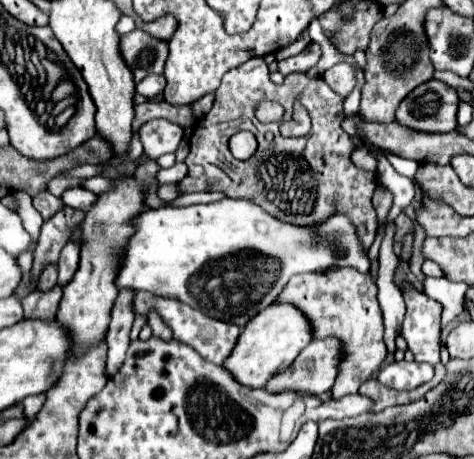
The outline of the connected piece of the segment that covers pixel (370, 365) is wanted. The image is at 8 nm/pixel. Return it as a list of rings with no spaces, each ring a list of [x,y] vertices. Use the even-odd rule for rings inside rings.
[[[338,268],[322,274],[292,276],[278,298],[280,302],[294,304],[302,308],[304,314],[308,314],[314,338],[334,336],[344,342],[344,364],[340,364],[340,374],[330,390],[332,398],[356,394],[360,384],[366,382],[386,358],[386,344],[382,338],[382,310],[378,306],[376,292],[378,288],[370,274],[360,274],[354,268]]]

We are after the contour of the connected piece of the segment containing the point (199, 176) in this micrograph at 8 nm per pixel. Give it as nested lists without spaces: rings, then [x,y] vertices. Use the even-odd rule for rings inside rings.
[[[250,58],[248,62],[228,70],[222,78],[220,88],[216,90],[216,100],[214,100],[214,108],[202,118],[198,120],[198,124],[194,126],[194,132],[190,136],[190,154],[186,158],[188,170],[190,174],[180,182],[182,192],[224,192],[230,198],[246,198],[256,202],[258,206],[264,206],[264,210],[268,210],[270,214],[276,214],[276,218],[284,218],[284,222],[292,222],[298,224],[298,218],[302,226],[304,224],[316,224],[322,222],[322,218],[328,218],[332,214],[336,214],[336,210],[340,210],[342,214],[348,214],[352,218],[352,222],[356,222],[358,226],[358,234],[362,238],[362,242],[366,246],[372,244],[376,228],[378,228],[378,220],[376,220],[376,212],[372,208],[372,194],[376,190],[376,174],[358,168],[350,156],[356,150],[354,142],[350,140],[350,136],[342,130],[342,120],[344,120],[344,96],[332,92],[332,88],[320,78],[310,78],[306,76],[306,72],[292,72],[284,78],[284,84],[272,84],[268,80],[268,66],[262,58]],[[296,92],[300,92],[300,102],[302,106],[310,108],[310,118],[312,118],[312,130],[308,136],[302,138],[282,138],[280,132],[276,130],[276,124],[262,124],[256,120],[254,116],[254,106],[260,100],[274,100],[280,102],[286,108],[286,120],[292,116],[292,104],[296,100]],[[240,130],[250,130],[256,140],[258,140],[258,152],[254,154],[254,158],[240,162],[236,160],[230,150],[228,150],[228,140],[232,134],[240,132]],[[266,130],[274,130],[276,138],[272,144],[268,144],[264,140],[264,132]]]

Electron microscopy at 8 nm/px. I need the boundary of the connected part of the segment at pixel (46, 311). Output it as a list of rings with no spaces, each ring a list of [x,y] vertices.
[[[56,284],[50,290],[34,288],[24,300],[24,316],[26,318],[56,318],[56,310],[62,298],[62,286]]]

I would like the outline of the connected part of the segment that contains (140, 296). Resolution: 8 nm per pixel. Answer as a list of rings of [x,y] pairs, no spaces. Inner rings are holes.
[[[142,290],[136,292],[134,306],[136,306],[136,312],[140,312],[140,314],[148,314],[148,310],[156,308],[156,312],[158,312],[158,314],[164,318],[164,322],[168,322],[168,326],[172,328],[174,338],[180,340],[180,342],[186,342],[188,346],[192,346],[192,348],[194,348],[204,360],[208,360],[208,362],[224,364],[224,360],[232,354],[232,350],[234,350],[234,346],[236,346],[236,340],[238,340],[238,336],[240,336],[240,328],[238,328],[238,326],[232,326],[232,324],[228,324],[228,322],[220,322],[220,320],[208,318],[206,314],[200,314],[198,310],[192,310],[190,306],[184,306],[182,302],[168,300],[168,298],[160,298],[160,296],[142,292]]]

